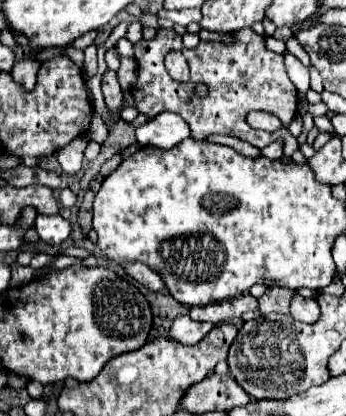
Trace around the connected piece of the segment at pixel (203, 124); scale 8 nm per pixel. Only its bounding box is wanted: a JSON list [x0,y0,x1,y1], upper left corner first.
[131,27,299,157]

